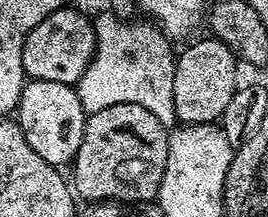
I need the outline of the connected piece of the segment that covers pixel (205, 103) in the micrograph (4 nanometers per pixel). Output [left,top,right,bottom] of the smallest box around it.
[172,37,240,124]

